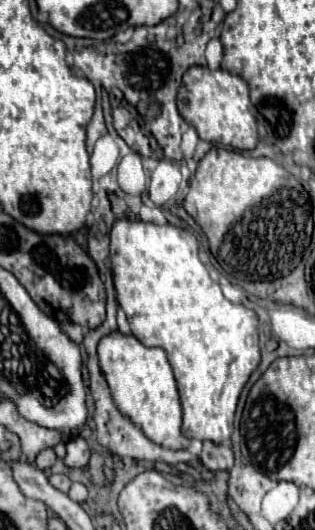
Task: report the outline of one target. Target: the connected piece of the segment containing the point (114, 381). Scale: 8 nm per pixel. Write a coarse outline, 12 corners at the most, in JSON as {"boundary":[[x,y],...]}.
{"boundary":[[134,336],[100,340],[120,412],[152,442],[188,448],[166,352]]}

